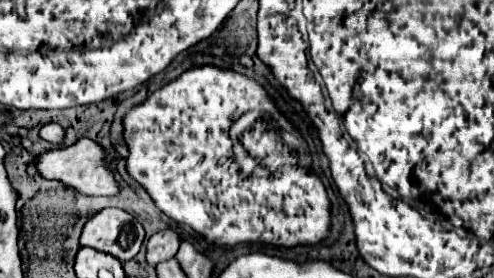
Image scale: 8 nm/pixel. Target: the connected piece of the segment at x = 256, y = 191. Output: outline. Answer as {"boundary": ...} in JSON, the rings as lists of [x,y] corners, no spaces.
{"boundary":[[[210,65],[182,73],[152,93],[142,105],[128,111],[124,119],[124,137],[130,147],[128,173],[146,187],[154,203],[170,219],[190,225],[212,243],[262,241],[294,247],[322,241],[330,227],[326,189],[306,167],[296,167],[296,155],[288,151],[264,121],[256,123],[256,133],[244,133],[240,141],[272,175],[268,179],[240,177],[232,159],[228,131],[240,115],[252,109],[268,109],[284,129],[298,135],[254,79]]]}

